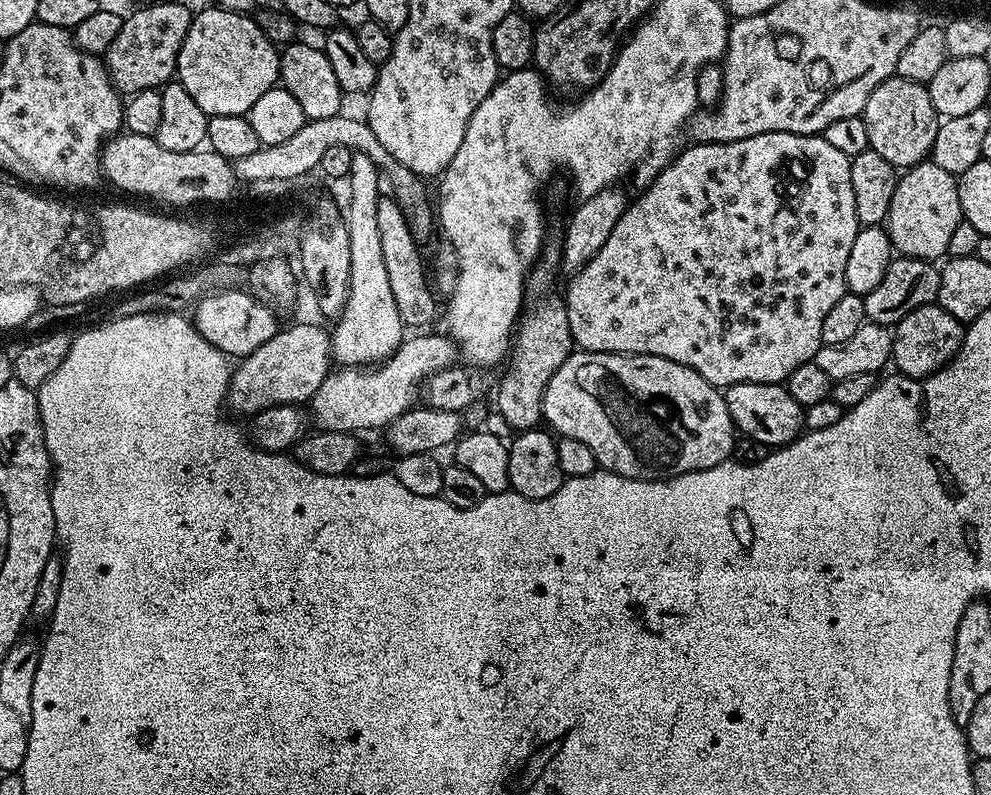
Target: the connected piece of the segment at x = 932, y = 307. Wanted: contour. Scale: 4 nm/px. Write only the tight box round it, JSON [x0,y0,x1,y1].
[891,303,965,378]

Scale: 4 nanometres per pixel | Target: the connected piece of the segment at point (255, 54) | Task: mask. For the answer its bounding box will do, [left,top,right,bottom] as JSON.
[175,6,280,116]

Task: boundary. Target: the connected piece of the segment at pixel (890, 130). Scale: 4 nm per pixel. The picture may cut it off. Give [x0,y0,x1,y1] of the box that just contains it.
[862,78,942,170]

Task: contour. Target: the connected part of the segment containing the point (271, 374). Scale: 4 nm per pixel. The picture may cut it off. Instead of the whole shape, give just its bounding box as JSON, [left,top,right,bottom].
[227,324,333,414]

